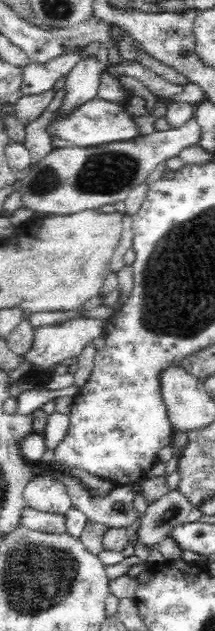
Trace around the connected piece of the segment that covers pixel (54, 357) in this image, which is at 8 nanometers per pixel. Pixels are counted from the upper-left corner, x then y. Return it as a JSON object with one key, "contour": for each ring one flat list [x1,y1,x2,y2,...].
{"contour":[[76,317,64,322,36,327,30,348,20,355,22,364,28,364,28,370,24,378,32,384,38,384,35,388,43,387,48,375,55,372,55,368,66,358,78,357,85,346,92,343,94,338,103,336,105,321,91,317]]}

